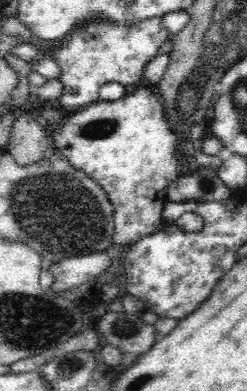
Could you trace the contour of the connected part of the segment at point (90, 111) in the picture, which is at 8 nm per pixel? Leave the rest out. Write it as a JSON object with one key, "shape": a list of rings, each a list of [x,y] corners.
{"shape":[[[136,89],[115,101],[99,100],[68,112],[68,119],[49,131],[54,151],[60,152],[74,169],[93,178],[113,206],[113,237],[131,245],[164,225],[161,217],[166,188],[178,175],[176,134],[164,121],[164,109],[156,91]]]}

